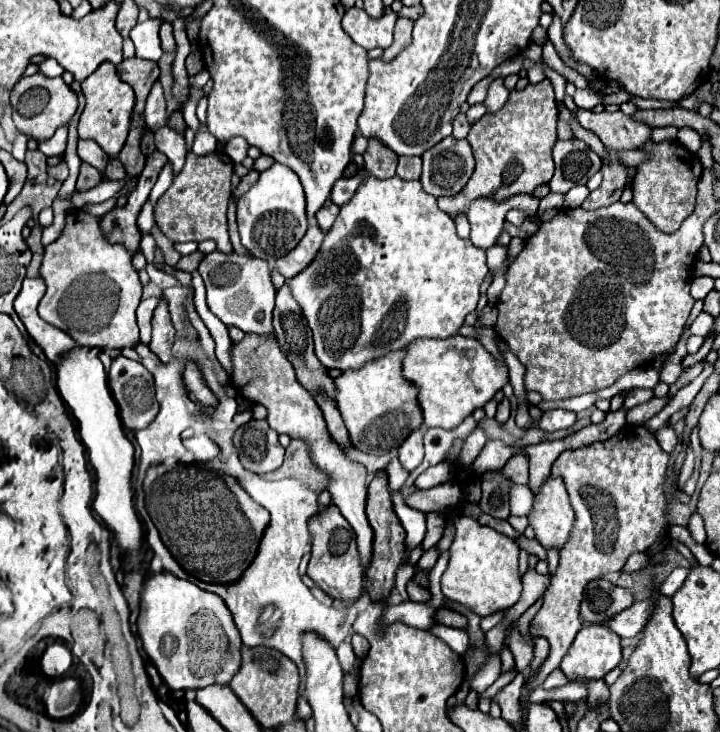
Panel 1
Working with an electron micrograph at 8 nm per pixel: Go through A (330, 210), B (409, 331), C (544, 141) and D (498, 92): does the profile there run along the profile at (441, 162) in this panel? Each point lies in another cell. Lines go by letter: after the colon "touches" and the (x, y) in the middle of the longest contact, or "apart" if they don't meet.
A: apart
B: touches (425, 190)
C: touches (471, 174)
D: apart

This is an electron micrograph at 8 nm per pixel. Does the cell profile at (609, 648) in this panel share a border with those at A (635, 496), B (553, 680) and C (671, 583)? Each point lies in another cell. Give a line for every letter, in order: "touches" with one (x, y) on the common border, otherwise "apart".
A: touches (570, 644)
B: touches (564, 674)
C: apart

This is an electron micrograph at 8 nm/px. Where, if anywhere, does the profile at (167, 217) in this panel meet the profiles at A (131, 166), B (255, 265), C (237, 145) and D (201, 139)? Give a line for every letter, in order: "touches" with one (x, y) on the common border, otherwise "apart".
A: apart
B: touches (224, 251)
C: touches (228, 156)
D: touches (202, 155)

